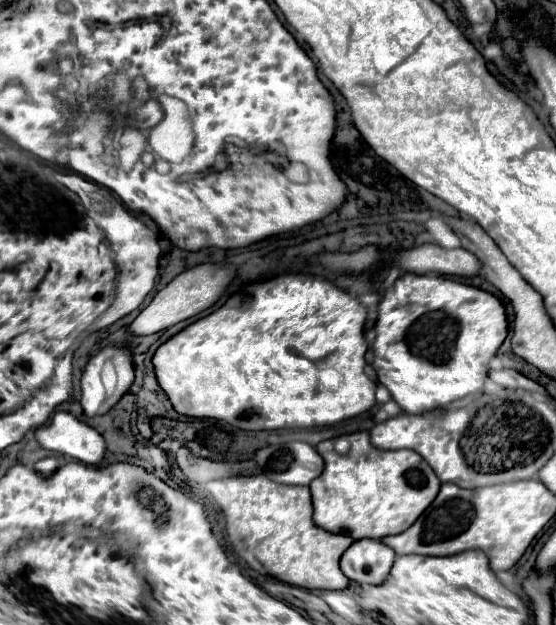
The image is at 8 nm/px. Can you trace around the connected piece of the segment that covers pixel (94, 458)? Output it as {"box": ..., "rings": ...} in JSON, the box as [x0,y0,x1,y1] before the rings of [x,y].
{"box":[35,412,107,466],"rings":[[[57,412],[47,426],[35,430],[35,436],[45,450],[59,452],[65,458],[73,458],[83,464],[97,466],[107,456],[103,436],[69,412]]]}

